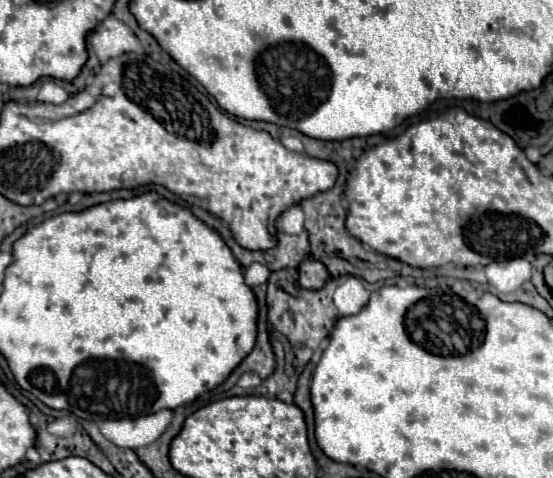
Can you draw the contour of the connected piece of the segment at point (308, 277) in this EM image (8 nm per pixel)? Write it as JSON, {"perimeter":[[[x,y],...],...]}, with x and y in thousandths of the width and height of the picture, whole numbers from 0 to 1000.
{"perimeter":[[[557,538],[557,542],[550,542],[542,550],[539,575],[542,575],[542,584],[539,584],[542,600],[568,605],[568,609],[582,605],[597,588],[597,571],[593,571],[590,554],[579,550],[579,546],[571,546],[568,538]]]}

